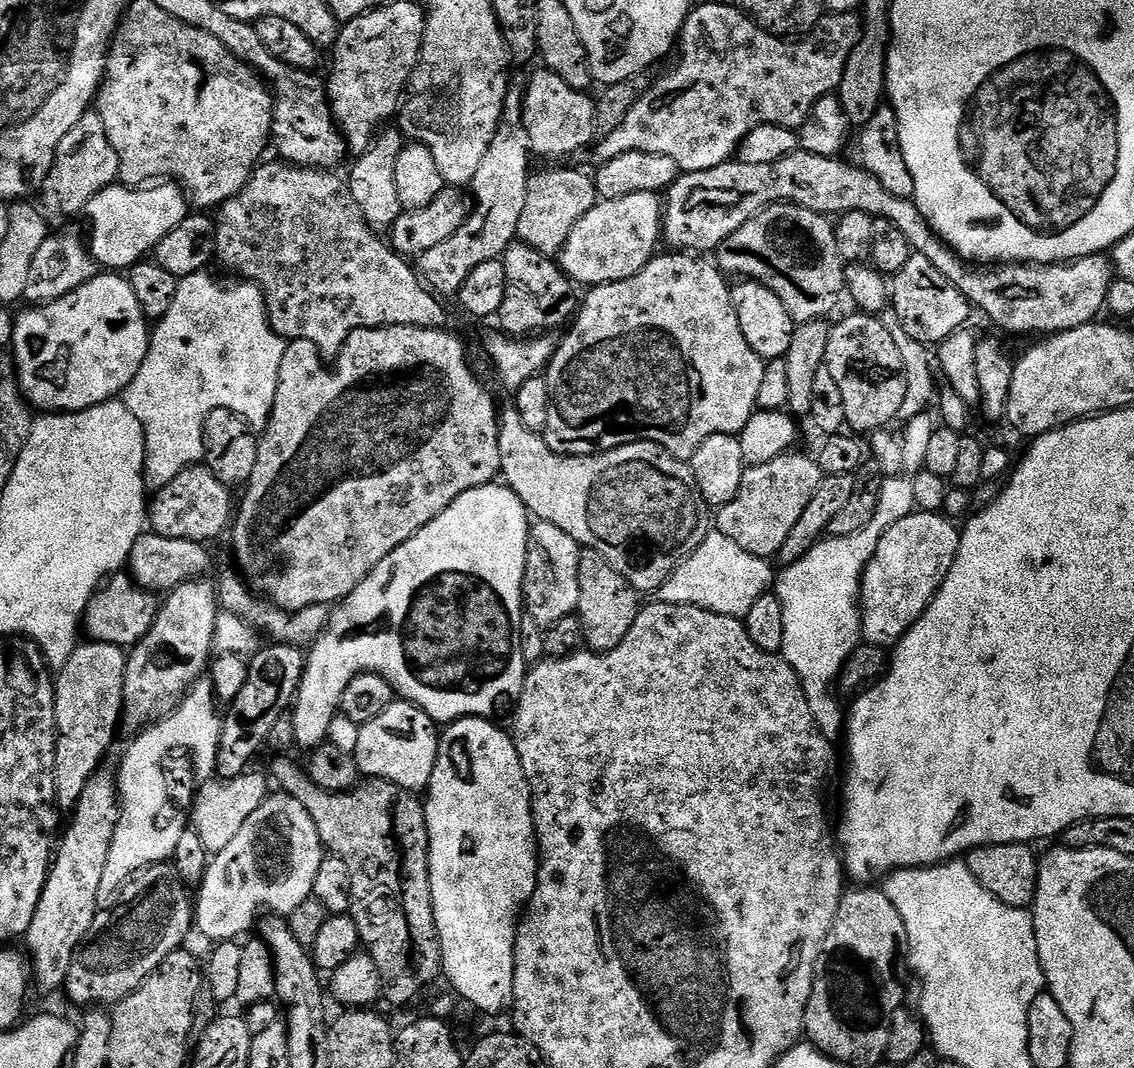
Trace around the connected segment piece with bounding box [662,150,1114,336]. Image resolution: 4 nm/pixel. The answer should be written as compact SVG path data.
M797 150L794 154L790 154L786 158L778 158L778 162L765 162L758 166L750 166L743 164L739 158L733 159L731 162L723 164L722 166L714 166L710 170L698 170L697 172L686 172L677 176L675 182L666 189L666 195L662 200L662 240L665 244L668 243L672 250L683 250L688 254L712 254L719 248L720 243L726 238L730 238L730 234L734 234L734 230L738 230L742 226L746 226L746 222L750 222L750 218L754 218L762 210L766 210L772 204L793 204L794 206L802 206L811 212L818 212L822 216L829 218L839 218L845 212L853 212L854 210L862 210L862 214L870 214L873 218L881 220L889 220L898 231L906 238L906 242L910 242L910 246L915 252L915 255L926 258L932 265L938 269L938 274L942 274L954 287L968 299L969 305L973 309L981 308L998 327L1004 332L1017 332L1018 335L1024 336L1027 332L1044 332L1040 334L1055 334L1058 332L1065 332L1066 330L1074 330L1078 326L1086 326L1088 323L1095 321L1099 312L1105 311L1105 304L1107 302L1107 292L1114 279L1114 269L1112 261L1107 255L1097 254L1094 256L1084 256L1081 260L1075 262L1061 262L1058 264L1038 264L1035 262L1004 262L999 266L969 266L965 261L961 260L955 252L952 251L948 245L942 243L937 238L936 233L929 227L927 222L922 218L922 214L918 210L918 206L911 199L903 200L902 198L894 197L893 194L887 193L882 183L870 173L863 166L856 164L847 164L844 158L837 158L834 156L819 156L818 154L810 154L803 150Z

